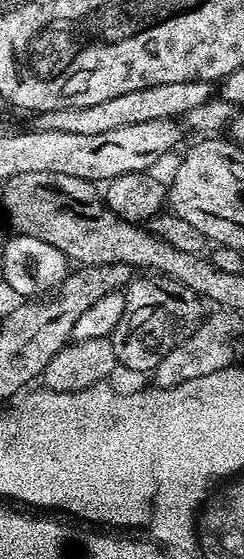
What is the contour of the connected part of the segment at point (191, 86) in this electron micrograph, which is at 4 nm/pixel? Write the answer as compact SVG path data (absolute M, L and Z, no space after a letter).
M183 81L152 85L151 88L135 89L112 100L100 104L84 106L81 109L53 109L40 111L35 128L39 131L70 132L84 135L100 134L115 128L131 126L141 122L157 121L157 119L177 120L183 118L191 108L209 102L213 96L212 83L205 81Z

